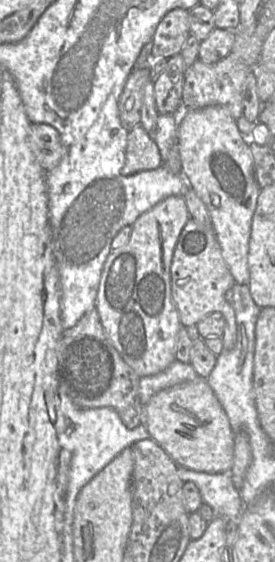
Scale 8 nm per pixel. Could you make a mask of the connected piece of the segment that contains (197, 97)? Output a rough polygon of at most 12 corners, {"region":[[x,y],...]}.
{"region":[[233,53],[184,72],[189,110],[221,105],[238,120],[252,67]]}

